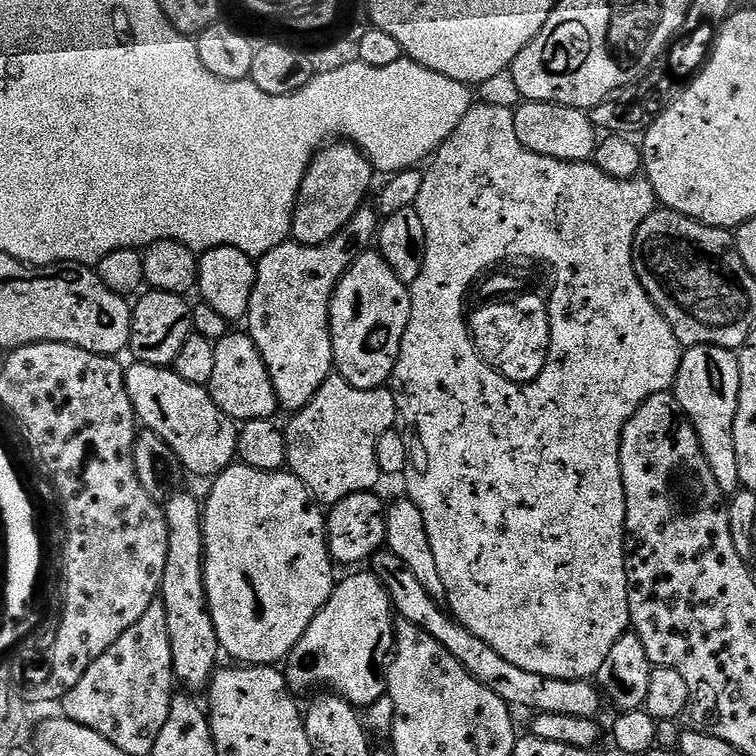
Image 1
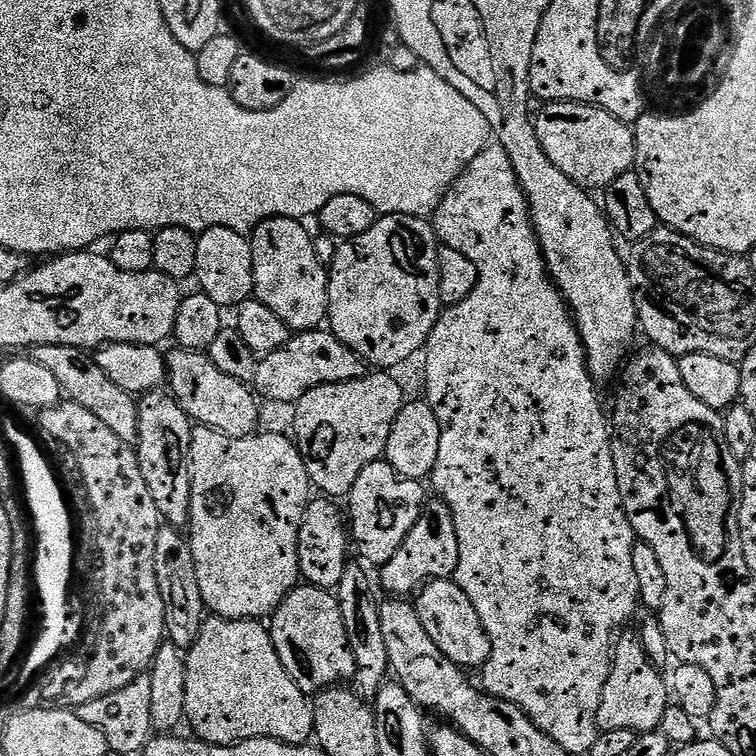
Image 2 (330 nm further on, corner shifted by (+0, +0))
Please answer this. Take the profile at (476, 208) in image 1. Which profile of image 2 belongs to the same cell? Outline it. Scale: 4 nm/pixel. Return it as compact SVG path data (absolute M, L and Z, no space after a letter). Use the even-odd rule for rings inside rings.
M489 146L482 150L482 154L478 154L478 158L474 158L474 162L470 166L466 166L466 170L457 180L450 186L450 190L442 198L442 202L436 208L434 215L431 217L430 223L436 230L437 241L445 248L453 248L462 254L466 254L466 258L470 258L470 262L474 262L476 267L476 285L474 290L466 298L462 298L462 302L445 307L441 311L438 322L434 326L434 330L430 334L426 347L423 349L422 357L424 356L424 392L423 395L428 401L428 405L434 410L434 414L440 423L440 442L438 444L438 462L434 462L434 470L430 477L430 488L432 488L439 499L446 502L446 506L450 506L450 514L454 514L454 530L458 530L458 566L456 567L455 581L456 585L461 588L466 594L466 598L470 598L470 602L474 602L474 610L478 610L478 618L482 618L482 626L486 630L486 634L490 638L490 658L484 662L482 675L484 675L484 684L482 683L483 691L491 696L496 696L498 699L504 699L506 702L517 704L522 711L525 712L533 720L533 722L544 731L550 738L558 742L562 749L577 754L591 753L594 742L598 735L596 726L596 715L598 714L598 706L602 702L602 690L606 686L608 676L612 673L612 653L614 651L614 637L616 631L623 626L624 623L631 621L640 604L640 591L638 590L638 577L634 575L634 546L637 538L636 532L630 526L630 522L624 513L624 503L620 497L620 487L618 486L618 478L614 474L614 454L612 453L612 434L610 431L610 420L606 415L606 408L600 405L600 396L596 393L598 388L597 381L593 380L592 375L588 372L588 357L584 355L584 343L580 341L580 335L576 329L576 325L572 318L572 313L567 304L564 302L563 296L556 289L556 285L552 283L552 277L549 276L547 268L544 267L544 252L540 249L540 243L536 237L536 232L532 229L532 218L528 215L528 202L524 198L524 191L520 188L518 178L514 174L514 166L510 166L510 158L506 154L506 150L499 146Z

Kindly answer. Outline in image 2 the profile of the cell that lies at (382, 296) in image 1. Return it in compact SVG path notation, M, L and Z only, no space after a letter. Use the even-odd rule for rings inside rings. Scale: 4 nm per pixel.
M381 215L366 234L343 241L336 249L328 274L327 327L354 354L362 357L365 365L376 370L396 370L392 368L406 363L427 345L440 317L439 253L436 230L427 219Z

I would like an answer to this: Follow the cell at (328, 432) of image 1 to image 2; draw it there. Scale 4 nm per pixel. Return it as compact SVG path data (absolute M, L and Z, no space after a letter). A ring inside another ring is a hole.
M372 370L357 380L318 386L296 401L291 435L304 459L311 487L320 491L317 493L346 498L358 482L358 474L387 453L394 418L406 403L403 386L392 376Z

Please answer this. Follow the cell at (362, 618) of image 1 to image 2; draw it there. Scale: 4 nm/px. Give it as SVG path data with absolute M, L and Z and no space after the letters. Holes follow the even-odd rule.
M432 498L427 501L410 534L406 534L406 542L402 542L398 554L394 554L394 558L390 558L390 562L379 569L380 580L388 594L396 598L408 598L430 580L455 577L457 566L458 530L454 530L454 514L450 514L450 506L446 506L444 500Z

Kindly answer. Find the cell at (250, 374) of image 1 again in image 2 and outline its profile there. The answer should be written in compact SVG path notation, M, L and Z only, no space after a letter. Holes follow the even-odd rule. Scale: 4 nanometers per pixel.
M313 330L295 333L292 339L286 342L286 346L282 346L282 350L274 350L274 354L259 357L254 388L261 397L264 395L276 404L292 406L318 386L357 380L365 374L364 360L354 354L350 346L343 344L331 330Z

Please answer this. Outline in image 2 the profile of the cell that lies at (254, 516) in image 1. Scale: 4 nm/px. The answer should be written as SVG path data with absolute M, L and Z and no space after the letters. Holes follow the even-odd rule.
M196 426L192 429L192 441L190 442L192 493L190 494L190 518L188 519L186 535L194 554L194 570L198 574L198 590L202 590L205 609L212 616L220 616L224 620L260 620L271 617L276 607L302 580L298 566L298 530L304 517L304 507L310 499L308 471L304 465L302 454L287 435L284 437L279 436L276 432L262 432L251 436L227 436L213 428Z

